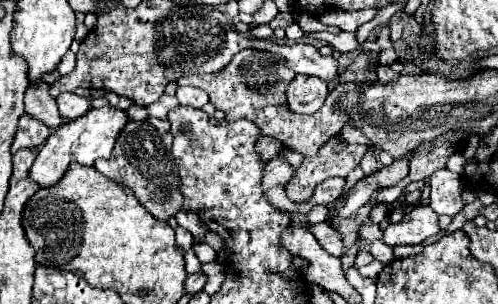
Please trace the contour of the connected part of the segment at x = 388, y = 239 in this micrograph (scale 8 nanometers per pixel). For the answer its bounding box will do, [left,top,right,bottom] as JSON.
[382,207,438,247]

